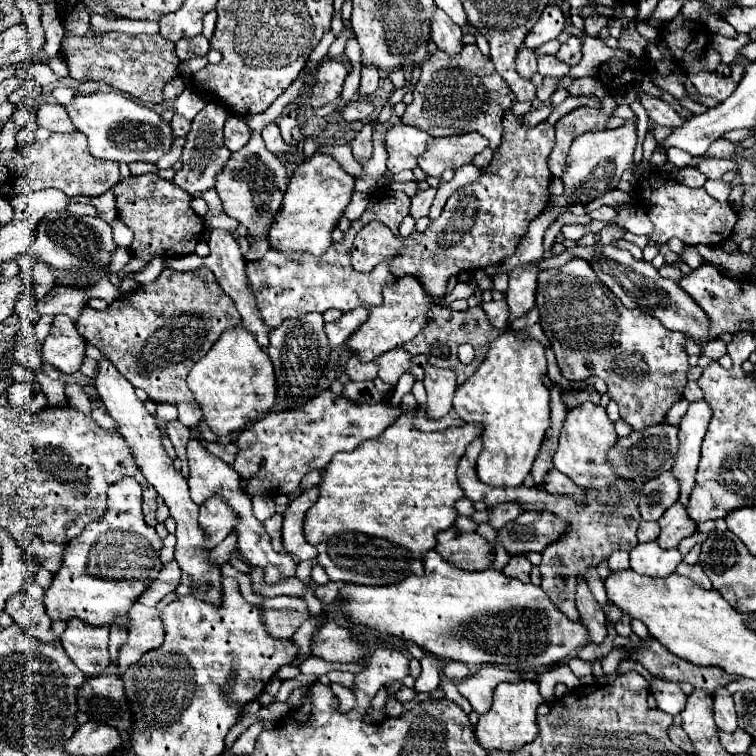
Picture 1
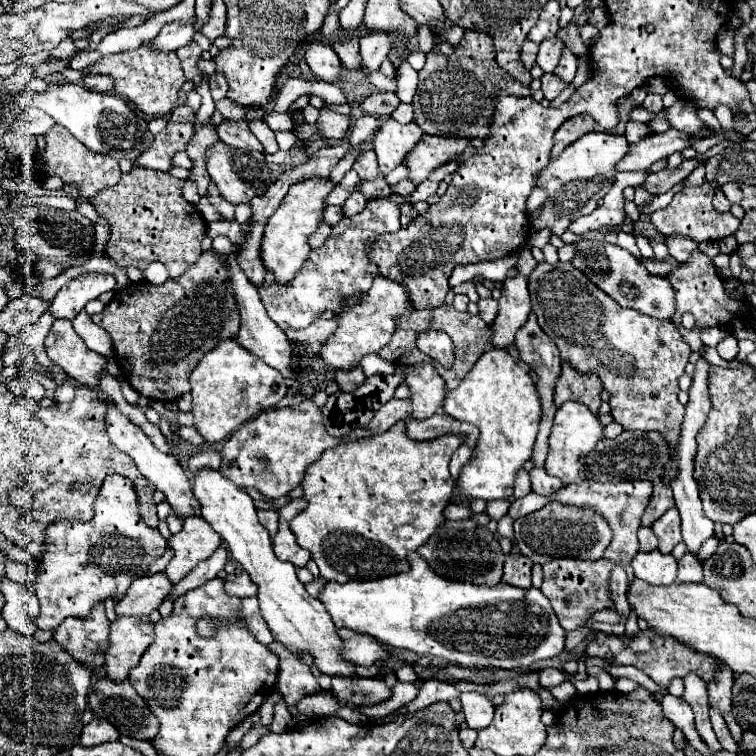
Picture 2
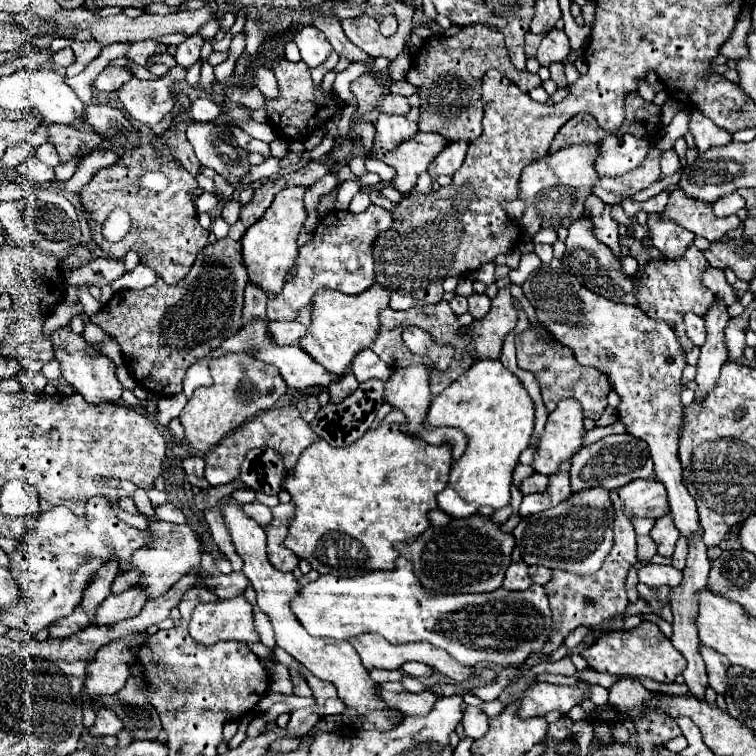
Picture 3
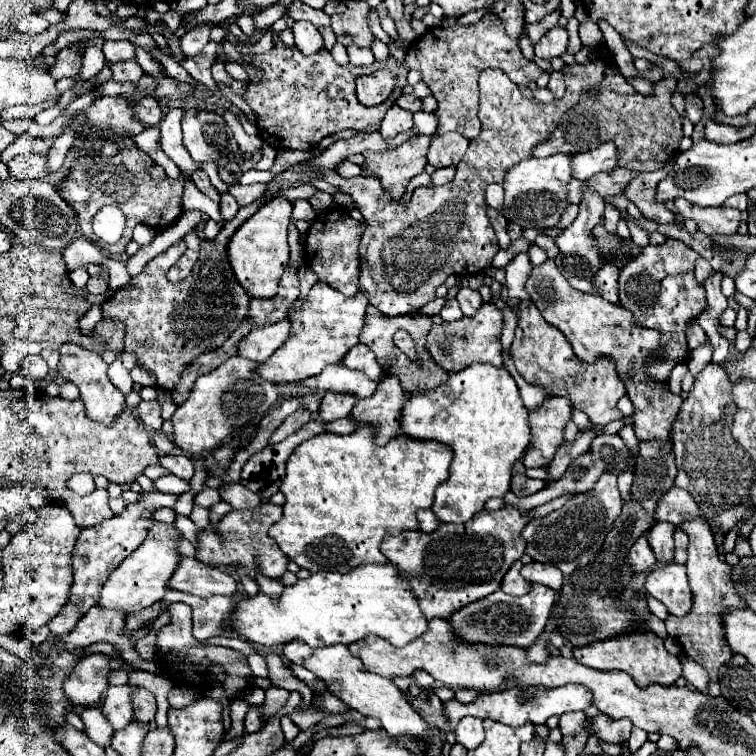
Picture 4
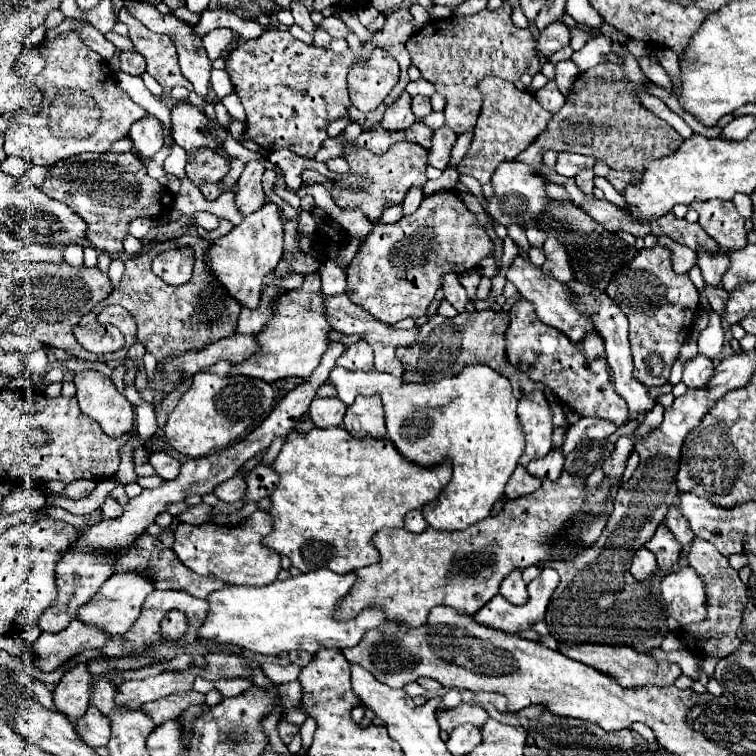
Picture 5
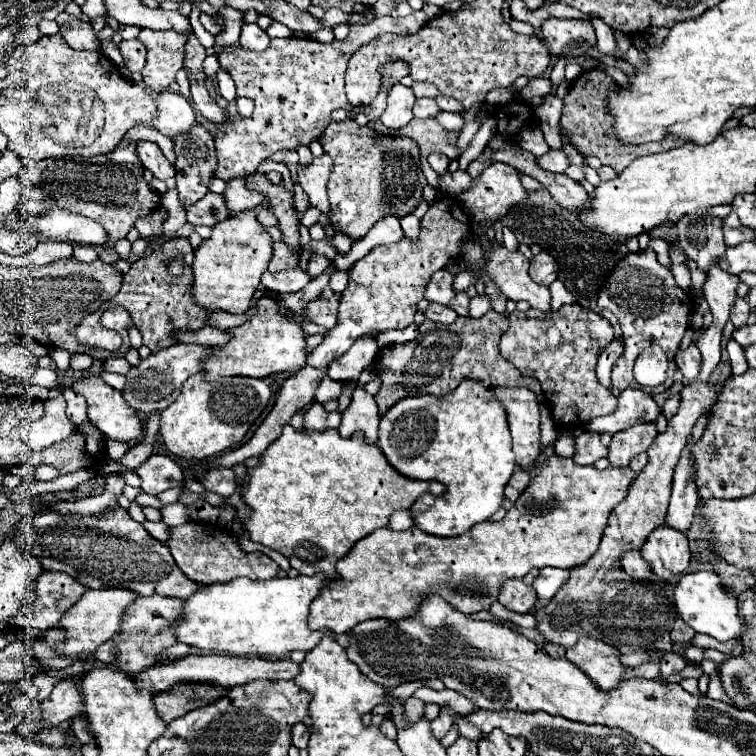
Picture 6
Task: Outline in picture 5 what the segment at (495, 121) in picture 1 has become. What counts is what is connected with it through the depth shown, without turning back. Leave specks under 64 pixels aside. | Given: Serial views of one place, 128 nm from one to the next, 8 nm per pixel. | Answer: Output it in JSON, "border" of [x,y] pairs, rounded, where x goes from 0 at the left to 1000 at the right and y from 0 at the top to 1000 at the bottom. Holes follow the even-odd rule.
{"border":[[[675,5],[659,13],[635,13],[624,21],[601,21],[590,26],[571,26],[556,37],[540,56],[545,85],[556,93],[558,103],[577,114],[577,122],[590,127],[590,167],[603,177],[630,167],[638,127],[632,111],[643,101],[659,101],[672,108],[688,106],[696,95],[701,101],[714,95],[714,74],[709,69],[709,50],[696,37],[683,37],[675,26]]]}

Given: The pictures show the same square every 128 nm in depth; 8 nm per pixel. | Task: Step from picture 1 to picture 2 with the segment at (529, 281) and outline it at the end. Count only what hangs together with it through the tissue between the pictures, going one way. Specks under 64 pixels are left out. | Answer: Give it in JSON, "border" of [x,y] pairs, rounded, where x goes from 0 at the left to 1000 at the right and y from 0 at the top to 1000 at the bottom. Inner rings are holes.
{"border":[[[685,362],[683,368],[669,368],[664,381],[664,394],[659,399],[659,415],[651,426],[651,458],[672,460],[680,450],[683,437],[698,423],[704,410],[698,370]]]}

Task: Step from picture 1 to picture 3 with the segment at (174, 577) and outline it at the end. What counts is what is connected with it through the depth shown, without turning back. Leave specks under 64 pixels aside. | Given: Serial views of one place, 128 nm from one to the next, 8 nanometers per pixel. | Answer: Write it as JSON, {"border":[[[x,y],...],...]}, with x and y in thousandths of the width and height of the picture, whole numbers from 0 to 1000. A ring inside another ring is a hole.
{"border":[[[172,778],[156,788],[148,786],[132,799],[132,804],[127,804],[122,828],[143,828],[143,825],[153,825],[164,817],[183,815],[190,799],[193,799],[193,791],[185,778]]]}

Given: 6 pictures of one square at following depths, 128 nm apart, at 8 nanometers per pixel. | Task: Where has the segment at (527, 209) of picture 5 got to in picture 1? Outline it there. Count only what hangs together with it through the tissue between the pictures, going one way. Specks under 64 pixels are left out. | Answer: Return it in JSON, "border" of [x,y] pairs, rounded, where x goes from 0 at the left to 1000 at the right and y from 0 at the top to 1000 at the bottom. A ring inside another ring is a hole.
{"border":[[[828,161],[823,169],[815,172],[794,172],[794,175],[775,175],[765,180],[751,201],[751,217],[741,238],[746,241],[746,259],[751,262],[754,272],[786,267],[788,262],[799,259],[802,254],[812,251],[820,241],[823,228],[836,217],[836,204],[841,196],[841,161]]]}

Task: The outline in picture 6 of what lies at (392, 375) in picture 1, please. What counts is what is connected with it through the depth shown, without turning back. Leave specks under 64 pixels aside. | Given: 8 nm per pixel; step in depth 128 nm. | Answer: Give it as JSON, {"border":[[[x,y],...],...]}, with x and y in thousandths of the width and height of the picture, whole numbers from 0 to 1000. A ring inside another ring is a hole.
{"border":[[[492,444],[474,447],[460,466],[455,466],[450,474],[444,474],[437,487],[434,497],[447,505],[460,505],[460,503],[474,503],[476,492],[487,484],[492,484],[495,474],[500,466],[500,455]]]}

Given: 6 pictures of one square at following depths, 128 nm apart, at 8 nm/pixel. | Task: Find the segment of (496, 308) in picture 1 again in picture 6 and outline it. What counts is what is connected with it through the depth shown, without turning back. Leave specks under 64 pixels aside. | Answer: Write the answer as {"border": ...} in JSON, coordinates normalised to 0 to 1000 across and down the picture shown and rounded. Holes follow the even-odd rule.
{"border":[[[582,357],[571,362],[571,370],[566,373],[566,381],[561,384],[561,394],[579,402],[593,402],[603,389],[598,386],[598,370],[601,365],[593,357]]]}

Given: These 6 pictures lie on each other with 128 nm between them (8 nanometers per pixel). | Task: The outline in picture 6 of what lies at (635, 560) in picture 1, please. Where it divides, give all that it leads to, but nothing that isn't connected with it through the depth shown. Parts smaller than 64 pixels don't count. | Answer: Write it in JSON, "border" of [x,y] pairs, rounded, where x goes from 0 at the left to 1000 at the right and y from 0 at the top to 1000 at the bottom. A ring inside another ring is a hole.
{"border":[[[921,757],[921,759],[905,759],[902,767],[892,778],[892,794],[899,817],[915,828],[921,836],[937,839],[952,849],[981,844],[984,839],[984,820],[979,820],[976,812],[976,788],[963,786],[963,778],[958,778],[958,770],[944,757]]]}

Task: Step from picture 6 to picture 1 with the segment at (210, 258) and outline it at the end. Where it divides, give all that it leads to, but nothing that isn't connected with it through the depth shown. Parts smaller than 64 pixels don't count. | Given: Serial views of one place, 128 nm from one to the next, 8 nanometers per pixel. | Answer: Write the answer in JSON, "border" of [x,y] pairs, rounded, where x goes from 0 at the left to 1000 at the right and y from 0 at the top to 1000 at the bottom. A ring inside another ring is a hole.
{"border":[[[415,204],[410,212],[399,214],[392,222],[381,241],[370,286],[365,286],[365,296],[360,296],[354,307],[357,325],[368,333],[381,336],[384,344],[394,344],[397,336],[429,336],[434,323],[439,323],[437,310],[444,302],[444,291],[460,272],[466,254],[468,235],[458,230],[455,222],[437,206]]]}

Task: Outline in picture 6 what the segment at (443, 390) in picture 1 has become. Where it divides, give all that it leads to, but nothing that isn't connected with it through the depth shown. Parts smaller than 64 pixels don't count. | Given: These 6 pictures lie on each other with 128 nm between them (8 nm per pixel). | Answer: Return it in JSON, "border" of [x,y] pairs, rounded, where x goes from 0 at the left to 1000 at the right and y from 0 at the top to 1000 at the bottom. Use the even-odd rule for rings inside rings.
{"border":[[[492,484],[484,487],[472,504],[471,519],[466,524],[463,537],[452,545],[452,561],[447,566],[450,577],[460,579],[468,571],[479,571],[484,587],[497,587],[500,582],[500,558],[503,558],[503,548],[500,548],[500,537],[495,532],[495,524],[489,524],[481,511],[489,503],[497,499],[497,492]]]}

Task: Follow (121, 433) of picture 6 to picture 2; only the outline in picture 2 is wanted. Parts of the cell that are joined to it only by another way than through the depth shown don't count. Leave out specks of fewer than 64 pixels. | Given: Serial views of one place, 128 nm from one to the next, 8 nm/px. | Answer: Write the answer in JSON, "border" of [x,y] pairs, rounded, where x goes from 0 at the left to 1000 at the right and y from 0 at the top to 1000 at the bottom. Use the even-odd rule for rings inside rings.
{"border":[[[71,423],[58,455],[63,474],[93,500],[103,503],[108,511],[130,511],[132,495],[140,489],[140,474],[114,460],[93,423]]]}

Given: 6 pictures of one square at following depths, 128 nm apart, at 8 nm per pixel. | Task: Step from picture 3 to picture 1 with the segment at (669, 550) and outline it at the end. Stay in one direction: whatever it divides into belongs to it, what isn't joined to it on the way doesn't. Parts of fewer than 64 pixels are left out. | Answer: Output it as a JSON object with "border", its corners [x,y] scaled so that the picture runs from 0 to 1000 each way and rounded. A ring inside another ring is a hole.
{"border":[[[894,664],[892,669],[886,669],[876,685],[870,688],[873,693],[873,709],[870,709],[870,720],[878,728],[894,725],[899,714],[915,709],[918,704],[918,690],[910,685],[905,669],[899,664]]]}

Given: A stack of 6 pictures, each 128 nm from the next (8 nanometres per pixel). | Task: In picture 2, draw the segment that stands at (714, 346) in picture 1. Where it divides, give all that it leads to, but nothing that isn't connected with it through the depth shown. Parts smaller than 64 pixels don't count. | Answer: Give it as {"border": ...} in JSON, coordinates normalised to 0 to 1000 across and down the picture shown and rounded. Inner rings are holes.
{"border":[[[960,444],[952,455],[950,455],[950,468],[960,476],[971,476],[976,471],[976,447],[974,444]]]}

